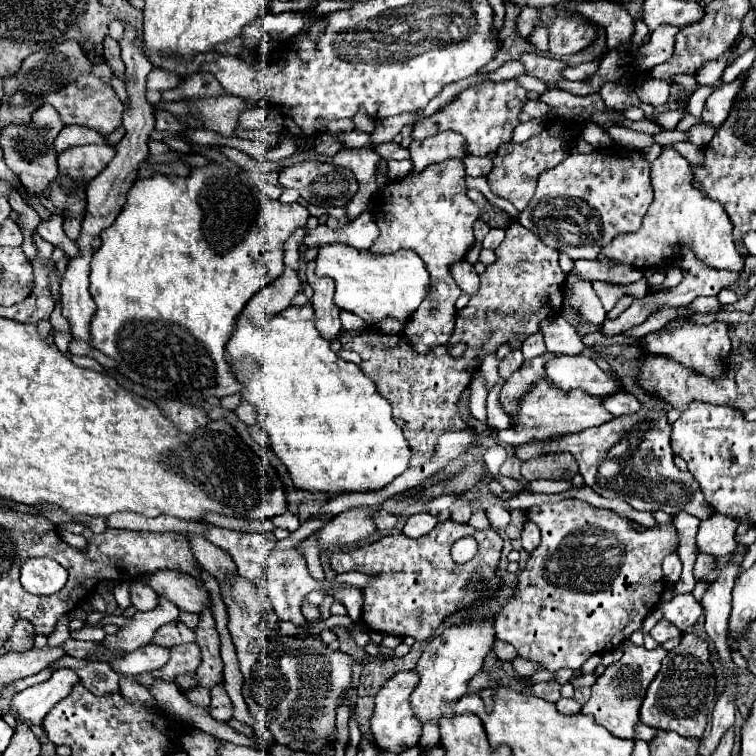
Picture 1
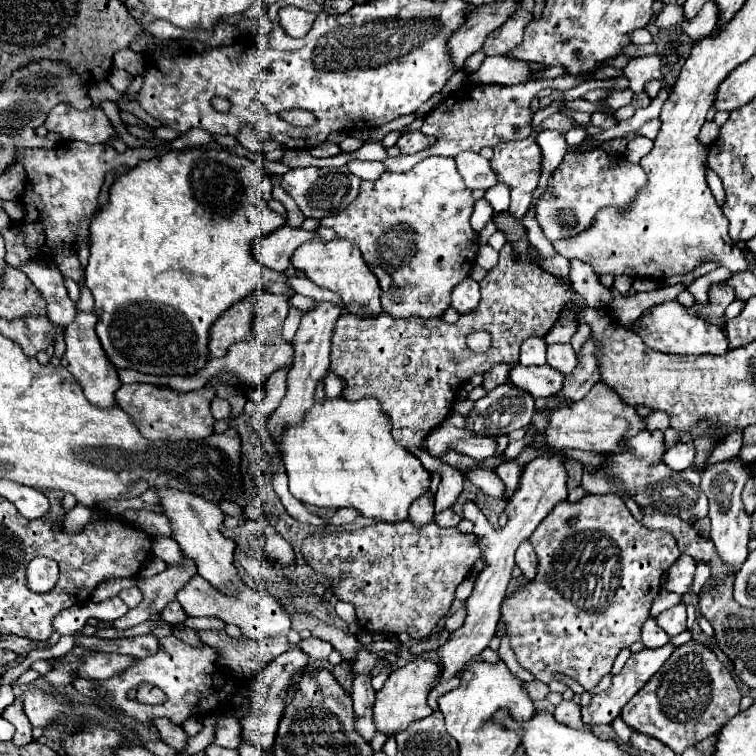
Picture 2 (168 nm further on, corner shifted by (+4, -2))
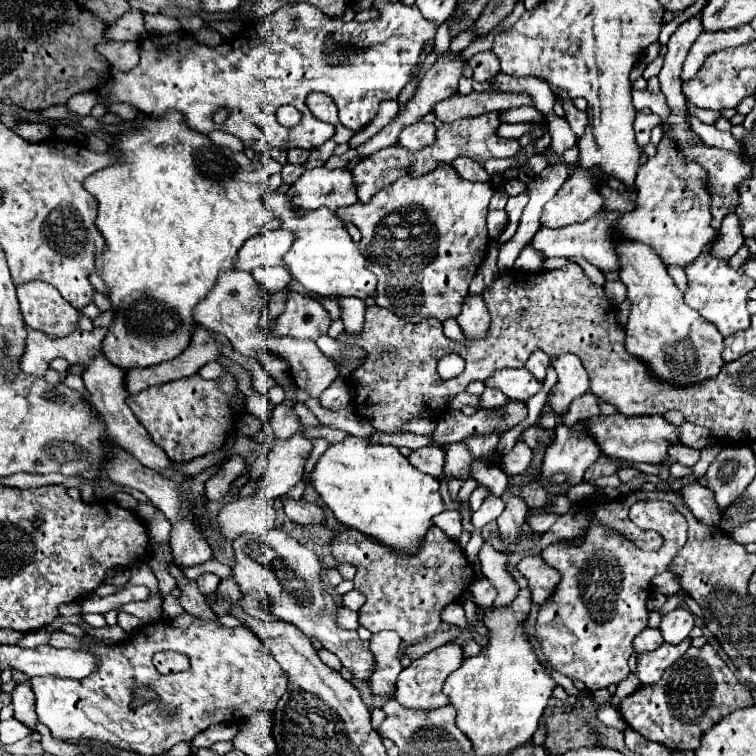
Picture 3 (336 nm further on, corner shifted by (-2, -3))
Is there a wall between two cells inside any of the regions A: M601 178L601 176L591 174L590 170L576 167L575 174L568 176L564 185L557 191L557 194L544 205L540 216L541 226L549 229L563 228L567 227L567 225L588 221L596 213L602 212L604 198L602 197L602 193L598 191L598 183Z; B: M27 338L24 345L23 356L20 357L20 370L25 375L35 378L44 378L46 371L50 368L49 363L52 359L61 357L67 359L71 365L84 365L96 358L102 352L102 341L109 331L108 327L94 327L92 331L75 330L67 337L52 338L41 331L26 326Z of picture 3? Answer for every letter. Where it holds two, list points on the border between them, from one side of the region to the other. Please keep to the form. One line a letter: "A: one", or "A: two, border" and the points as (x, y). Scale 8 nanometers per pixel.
A: one
B: one

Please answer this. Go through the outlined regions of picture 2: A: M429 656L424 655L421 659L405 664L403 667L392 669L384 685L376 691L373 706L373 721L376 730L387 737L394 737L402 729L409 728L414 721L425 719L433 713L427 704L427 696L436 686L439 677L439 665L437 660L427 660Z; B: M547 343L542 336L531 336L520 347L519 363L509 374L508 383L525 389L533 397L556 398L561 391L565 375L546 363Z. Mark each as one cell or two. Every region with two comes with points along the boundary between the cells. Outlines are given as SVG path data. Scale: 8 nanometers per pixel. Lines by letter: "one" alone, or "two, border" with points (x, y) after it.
A: one
B: two, border (519, 363), (523, 365), (540, 365), (545, 363)

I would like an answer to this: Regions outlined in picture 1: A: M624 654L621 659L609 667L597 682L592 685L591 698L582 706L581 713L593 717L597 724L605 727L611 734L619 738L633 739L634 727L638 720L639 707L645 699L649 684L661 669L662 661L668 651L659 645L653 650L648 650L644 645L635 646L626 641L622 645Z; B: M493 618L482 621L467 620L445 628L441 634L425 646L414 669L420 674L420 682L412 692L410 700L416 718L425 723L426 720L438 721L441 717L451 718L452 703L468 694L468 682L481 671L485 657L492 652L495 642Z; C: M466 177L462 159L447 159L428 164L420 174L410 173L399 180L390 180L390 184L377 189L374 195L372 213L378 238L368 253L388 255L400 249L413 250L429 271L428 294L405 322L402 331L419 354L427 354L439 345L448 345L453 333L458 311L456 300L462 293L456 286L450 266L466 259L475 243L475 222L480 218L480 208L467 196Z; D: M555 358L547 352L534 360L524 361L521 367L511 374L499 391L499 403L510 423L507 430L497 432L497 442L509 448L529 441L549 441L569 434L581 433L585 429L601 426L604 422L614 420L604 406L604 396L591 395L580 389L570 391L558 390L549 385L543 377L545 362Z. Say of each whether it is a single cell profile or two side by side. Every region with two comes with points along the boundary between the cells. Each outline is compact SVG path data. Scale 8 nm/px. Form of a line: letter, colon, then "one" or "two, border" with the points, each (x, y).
A: one
B: one
C: one
D: two, border (542, 377), (518, 400), (517, 423), (510, 427)

